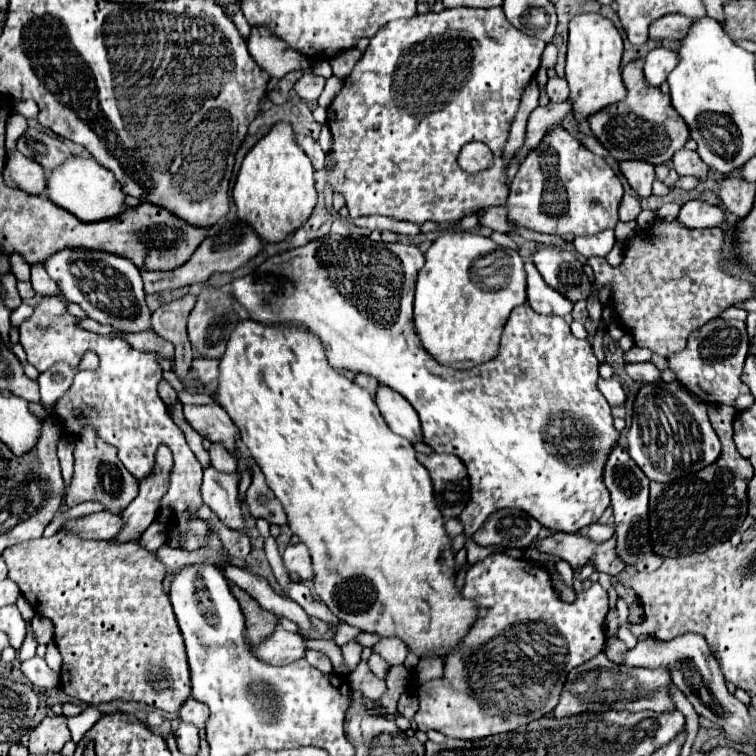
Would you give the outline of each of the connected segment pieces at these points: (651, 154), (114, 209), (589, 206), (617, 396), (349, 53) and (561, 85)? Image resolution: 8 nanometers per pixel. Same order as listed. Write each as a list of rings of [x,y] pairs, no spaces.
[[[637,59],[623,67],[623,83],[627,87],[627,97],[589,117],[589,127],[615,161],[637,159],[649,161],[651,165],[663,165],[673,159],[673,153],[685,147],[689,139],[689,127],[685,125],[683,117],[675,113],[669,95],[645,81],[643,65],[645,59]]]
[[[67,159],[49,175],[47,195],[55,205],[69,209],[69,213],[73,213],[79,221],[105,221],[105,217],[115,217],[115,213],[121,213],[121,209],[125,209],[125,193],[121,191],[121,183],[95,159]]]
[[[555,127],[543,139],[543,143],[529,153],[529,157],[521,163],[515,179],[509,185],[509,221],[527,227],[537,233],[549,235],[595,235],[605,229],[615,229],[617,225],[617,209],[623,197],[623,185],[613,173],[613,169],[605,163],[603,157],[591,153],[579,139],[575,139],[563,127]]]
[[[599,377],[597,389],[603,393],[603,397],[609,401],[611,407],[625,403],[625,391],[623,391],[621,383],[617,381],[617,377],[611,377],[611,379],[601,379]]]
[[[347,49],[347,51],[341,51],[337,57],[331,57],[329,63],[333,67],[333,75],[339,79],[349,77],[349,71],[353,71],[353,67],[361,59],[361,55],[363,53],[359,49]]]
[[[549,79],[547,81],[547,95],[553,103],[561,103],[561,101],[567,101],[569,99],[569,87],[567,87],[567,81],[565,79]]]

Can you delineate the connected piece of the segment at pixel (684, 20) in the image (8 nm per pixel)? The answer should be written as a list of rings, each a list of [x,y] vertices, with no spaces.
[[[665,15],[649,27],[649,39],[663,41],[663,39],[681,39],[685,37],[685,29],[693,25],[693,19],[681,15]]]

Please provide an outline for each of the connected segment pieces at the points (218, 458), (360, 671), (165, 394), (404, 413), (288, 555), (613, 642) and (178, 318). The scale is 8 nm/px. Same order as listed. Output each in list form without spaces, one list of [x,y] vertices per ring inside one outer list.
[[[213,443],[209,447],[209,455],[211,455],[211,465],[221,471],[221,473],[235,473],[237,471],[237,459],[233,453],[229,453],[223,445]]]
[[[361,661],[361,663],[357,665],[357,669],[349,675],[349,683],[351,683],[353,689],[361,691],[361,693],[363,693],[365,697],[369,697],[369,699],[379,699],[379,697],[385,693],[385,689],[387,689],[385,681],[379,679],[379,677],[375,677],[375,675],[369,671],[369,667],[367,667],[365,661]]]
[[[165,379],[159,383],[159,395],[163,397],[163,403],[169,405],[169,407],[177,401],[177,393],[175,393],[175,389],[173,389]]]
[[[379,385],[375,393],[375,403],[393,433],[409,441],[421,441],[421,425],[417,411],[401,393],[393,391],[387,385]]]
[[[303,543],[289,545],[283,553],[283,563],[289,573],[297,573],[301,581],[313,579],[313,565],[311,565],[311,555]]]
[[[607,639],[607,645],[605,645],[605,655],[609,655],[609,661],[621,665],[621,657],[623,653],[627,653],[627,645],[621,641],[621,639]]]
[[[185,295],[179,301],[173,301],[169,305],[159,307],[153,315],[151,315],[151,329],[171,341],[175,345],[175,375],[181,379],[187,375],[189,365],[193,361],[193,347],[187,339],[187,317],[195,305],[197,297],[195,295]]]

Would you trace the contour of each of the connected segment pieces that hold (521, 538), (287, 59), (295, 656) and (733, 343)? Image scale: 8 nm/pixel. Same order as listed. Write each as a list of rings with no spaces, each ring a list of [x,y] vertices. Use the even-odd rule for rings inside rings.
[[[499,509],[473,535],[477,545],[503,545],[527,549],[537,539],[541,525],[521,509]]]
[[[253,27],[247,39],[251,57],[271,75],[271,77],[285,77],[291,71],[305,71],[311,67],[311,61],[297,53],[297,49],[287,47],[275,33],[269,33],[265,27]]]
[[[279,625],[277,631],[267,641],[253,647],[253,651],[265,663],[285,665],[285,663],[293,663],[293,661],[303,659],[307,645],[305,645],[305,637],[299,631],[291,633]]]
[[[711,319],[703,327],[695,329],[689,335],[687,347],[681,353],[667,357],[667,363],[669,369],[677,375],[677,381],[687,391],[691,391],[699,401],[735,405],[741,393],[749,393],[749,387],[741,381],[747,349],[749,349],[749,341],[747,341],[747,329],[743,321]]]

